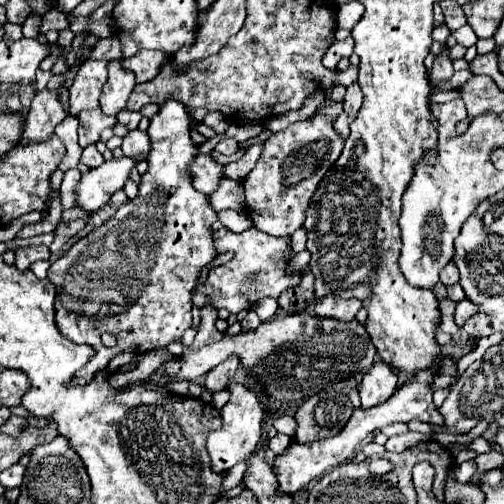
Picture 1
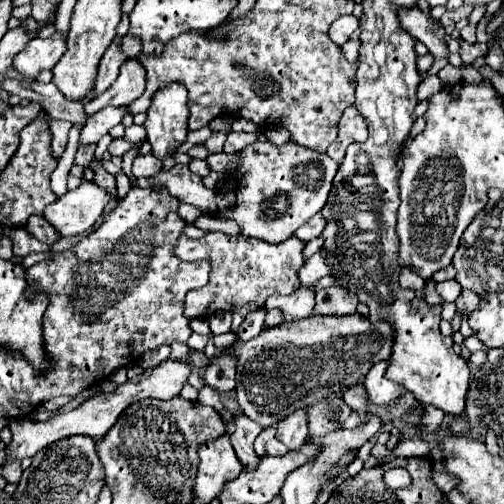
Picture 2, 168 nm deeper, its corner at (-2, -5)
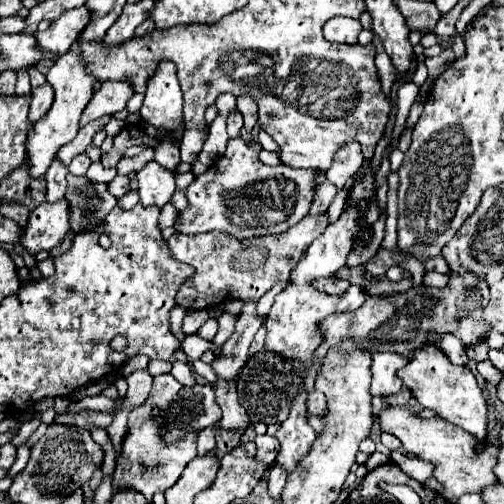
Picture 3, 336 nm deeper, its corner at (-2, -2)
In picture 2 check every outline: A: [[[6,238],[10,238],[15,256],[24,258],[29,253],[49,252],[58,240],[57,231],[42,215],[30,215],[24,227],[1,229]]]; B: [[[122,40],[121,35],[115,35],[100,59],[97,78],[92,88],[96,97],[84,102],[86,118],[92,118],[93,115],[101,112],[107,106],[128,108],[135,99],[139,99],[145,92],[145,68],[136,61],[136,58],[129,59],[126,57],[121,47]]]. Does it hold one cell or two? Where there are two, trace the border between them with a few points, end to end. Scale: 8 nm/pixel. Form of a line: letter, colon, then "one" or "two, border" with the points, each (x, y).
A: two, border (23, 227), (36, 238), (49, 247)
B: two, border (128, 58), (120, 67), (112, 83), (96, 96)

